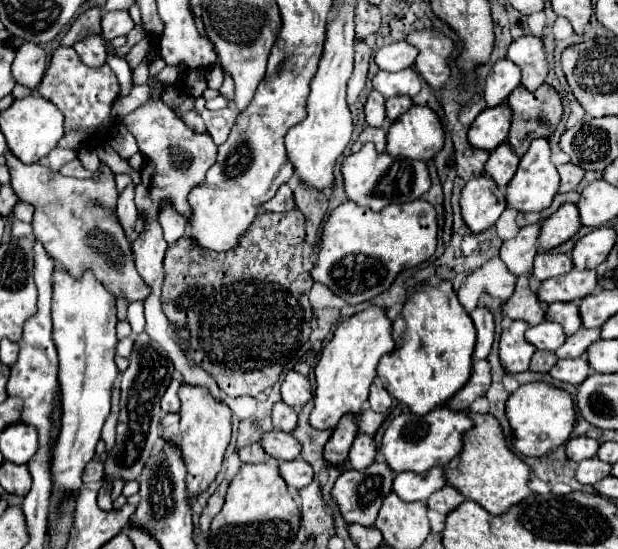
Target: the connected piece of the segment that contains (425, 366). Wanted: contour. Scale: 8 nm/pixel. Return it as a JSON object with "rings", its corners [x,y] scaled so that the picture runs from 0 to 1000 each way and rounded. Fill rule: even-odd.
{"rings":[[[714,514],[662,539],[636,587],[636,605],[642,638],[623,645],[610,667],[620,707],[675,758],[720,740],[759,692],[769,638],[769,594],[756,565],[746,561],[733,521]]]}

